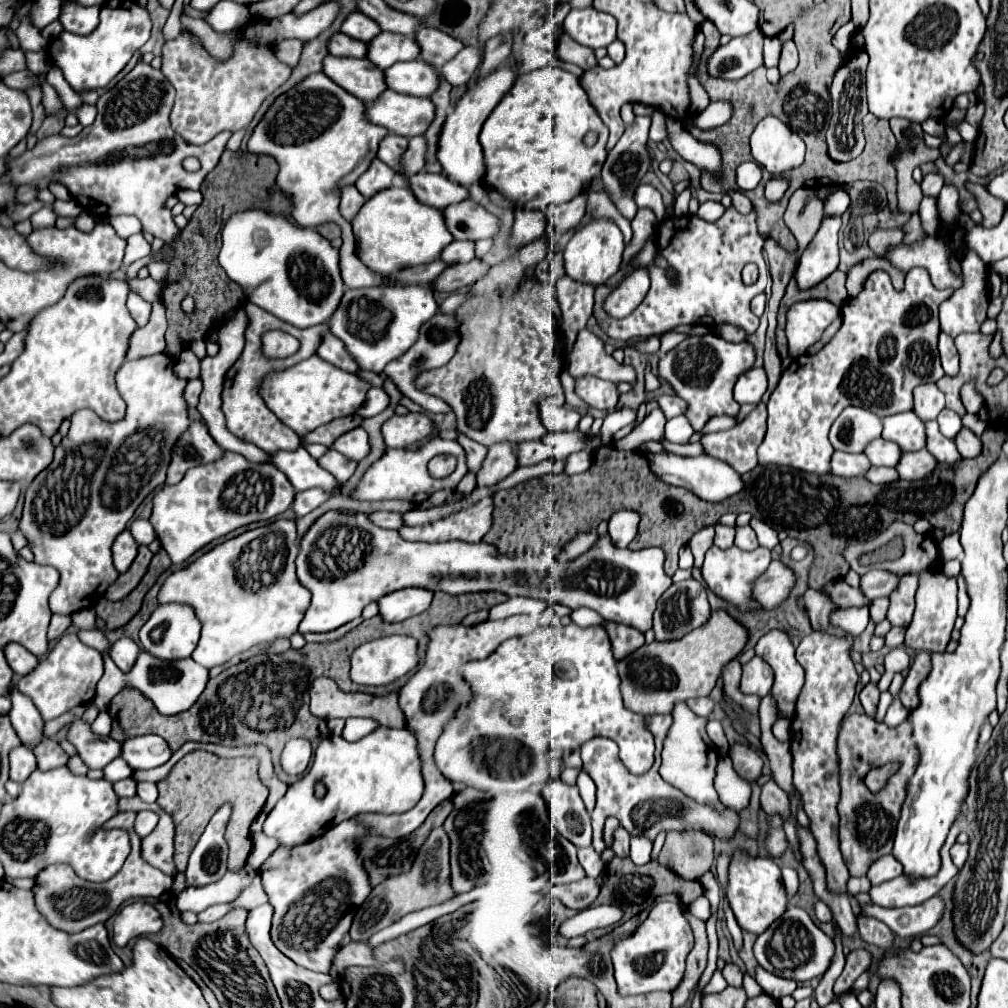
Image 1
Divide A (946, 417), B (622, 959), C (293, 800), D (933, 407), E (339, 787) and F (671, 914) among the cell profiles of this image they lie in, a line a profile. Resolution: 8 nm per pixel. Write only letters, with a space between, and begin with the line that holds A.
A
B F
C E
D

